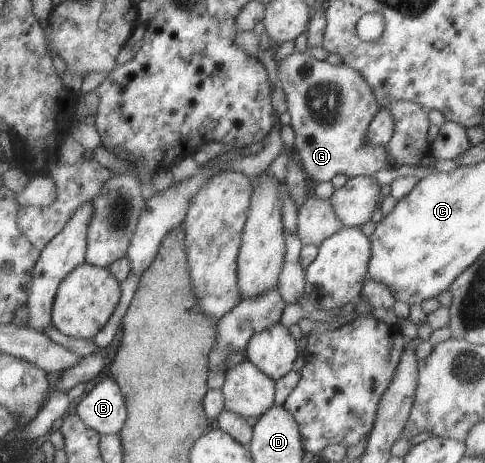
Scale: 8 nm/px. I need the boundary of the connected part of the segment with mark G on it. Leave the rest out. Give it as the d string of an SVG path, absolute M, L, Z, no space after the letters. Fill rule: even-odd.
M308 51L292 53L287 58L277 61L278 81L285 94L286 110L290 115L290 127L294 131L293 152L308 180L329 181L337 173L353 176L373 176L379 169L397 169L388 158L385 146L372 144L366 136L366 129L378 110L376 97L369 89L367 82L357 70L337 63L331 65L324 60L316 60Z

